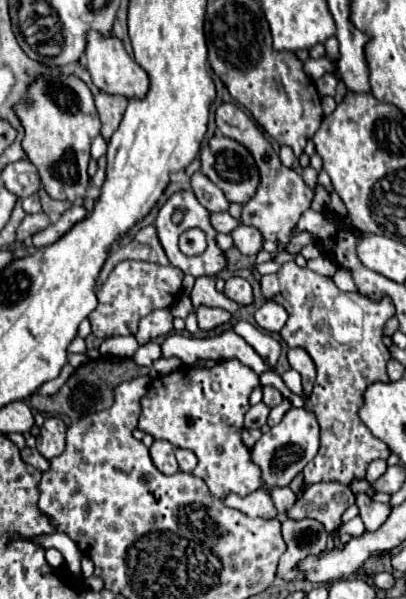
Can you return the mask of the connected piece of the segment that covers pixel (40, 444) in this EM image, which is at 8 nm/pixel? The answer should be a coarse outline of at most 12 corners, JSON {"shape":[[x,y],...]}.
{"shape":[[48,417],[36,449],[52,459],[64,451],[66,425]]}

